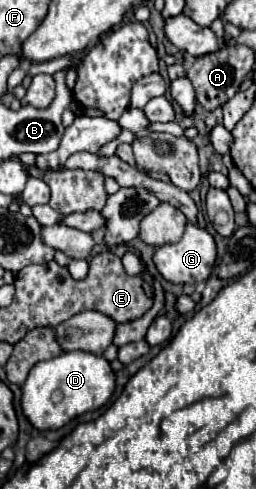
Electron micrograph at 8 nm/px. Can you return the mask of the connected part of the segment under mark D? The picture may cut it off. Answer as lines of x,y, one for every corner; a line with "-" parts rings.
86,351
62,353
48,361
38,361
30,369
26,383
22,385
22,413
40,431
60,429
70,419
106,405
112,397
114,385
114,371
102,355
92,355

